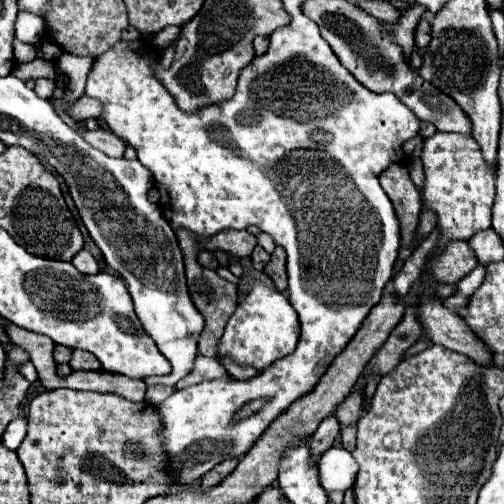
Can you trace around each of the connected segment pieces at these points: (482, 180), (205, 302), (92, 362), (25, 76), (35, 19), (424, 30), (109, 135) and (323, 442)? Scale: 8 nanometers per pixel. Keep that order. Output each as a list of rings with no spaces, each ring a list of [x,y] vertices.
[[[437,132],[435,136],[425,140],[421,160],[423,160],[423,170],[425,170],[425,184],[421,190],[423,206],[437,214],[437,228],[441,232],[441,238],[437,240],[437,246],[431,252],[431,256],[439,254],[445,248],[445,244],[453,240],[469,240],[473,234],[491,228],[491,206],[495,198],[495,168],[483,160],[481,148],[473,136]]]
[[[187,230],[179,232],[179,246],[181,246],[183,258],[185,258],[185,274],[187,274],[187,288],[189,288],[191,300],[193,300],[195,308],[201,312],[201,316],[205,318],[205,328],[199,334],[197,348],[199,348],[199,354],[203,354],[203,356],[215,356],[217,342],[223,336],[225,324],[231,318],[231,312],[235,312],[235,308],[237,308],[237,286],[223,282],[223,278],[219,278],[215,270],[207,270],[197,264],[199,252],[195,250],[195,240],[193,240],[191,232],[187,232]]]
[[[73,350],[69,366],[73,370],[101,370],[99,360],[91,352],[85,352],[85,350]]]
[[[35,58],[27,64],[15,64],[13,74],[19,76],[21,80],[37,80],[37,78],[49,78],[49,80],[57,80],[57,68],[53,62],[43,60],[43,58]]]
[[[19,12],[17,24],[15,24],[15,36],[17,40],[25,44],[37,44],[43,36],[43,20],[31,12]]]
[[[421,20],[417,24],[417,30],[415,30],[415,44],[419,48],[425,48],[429,44],[429,40],[431,40],[431,28],[429,28],[427,20]]]
[[[99,128],[99,130],[95,130],[95,132],[87,130],[87,132],[83,134],[83,138],[85,138],[91,146],[99,148],[101,152],[105,152],[105,154],[111,156],[111,158],[123,158],[125,142],[123,142],[121,138],[117,138],[111,130],[105,130],[105,128]]]
[[[329,414],[325,420],[321,420],[319,428],[315,430],[315,434],[311,438],[311,452],[315,456],[317,454],[321,456],[325,450],[329,450],[333,446],[335,438],[339,436],[339,430],[341,430],[341,424],[333,414]]]

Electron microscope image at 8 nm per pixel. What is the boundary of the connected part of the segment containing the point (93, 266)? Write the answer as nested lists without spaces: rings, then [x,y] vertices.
[[[81,250],[81,252],[73,258],[73,266],[75,266],[81,274],[97,274],[97,272],[99,272],[97,260],[95,260],[87,250]]]

